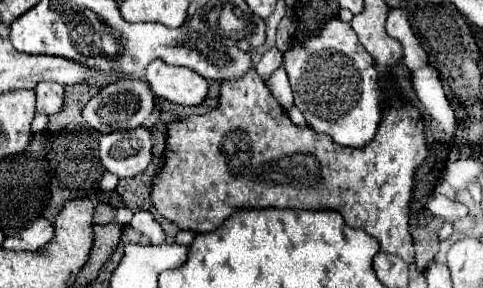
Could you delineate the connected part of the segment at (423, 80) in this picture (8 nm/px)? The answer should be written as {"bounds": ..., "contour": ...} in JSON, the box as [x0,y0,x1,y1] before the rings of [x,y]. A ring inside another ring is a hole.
{"bounds":[413,66,457,134],"contour":[[[423,66],[413,72],[413,88],[427,110],[427,114],[441,124],[441,128],[447,134],[453,134],[457,130],[457,118],[453,112],[453,106],[449,104],[441,78],[433,66]]]}

